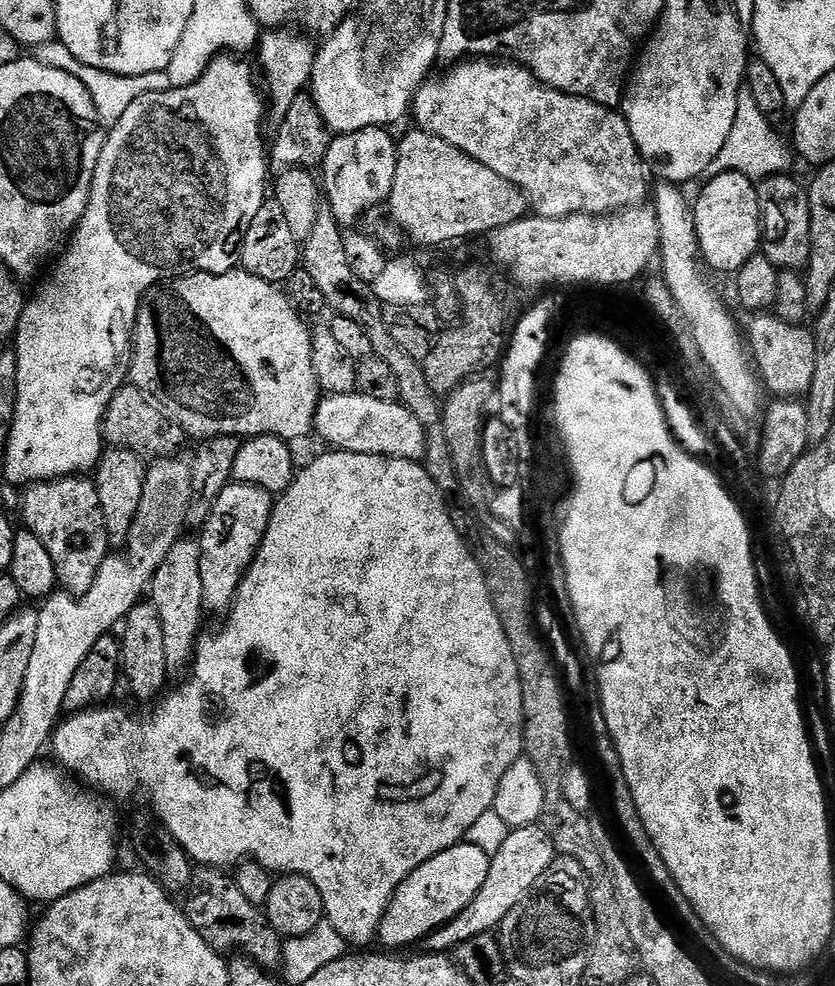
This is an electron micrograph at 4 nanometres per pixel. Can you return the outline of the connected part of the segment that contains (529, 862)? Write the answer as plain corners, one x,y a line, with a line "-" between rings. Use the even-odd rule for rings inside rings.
539,823
511,829
500,851
490,858
482,890
478,890
478,894
470,902
470,906
466,906
466,910
462,910
450,922
435,928
429,934
426,938
427,951
432,954
448,954
451,953
451,948
452,951
459,949
460,945
477,940
479,936
495,933
503,925
506,914
510,914
510,910
514,910
518,902
529,899
542,874
550,870
557,855
554,838
550,838
548,831

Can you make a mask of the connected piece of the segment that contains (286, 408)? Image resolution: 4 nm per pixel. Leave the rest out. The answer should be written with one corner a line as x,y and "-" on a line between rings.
243,270
223,272
215,276
209,272
194,272
166,280
148,289
140,300
136,325
132,328
132,363
130,380
141,392
156,392
180,420
184,420
184,431
189,437
207,438
209,436
276,436
280,440
295,442
307,432
313,431
316,422
316,405
322,399
322,391
317,383
314,366
311,364
312,334
309,325
300,322
300,316
292,309
292,304
280,293
281,289
269,280
250,275

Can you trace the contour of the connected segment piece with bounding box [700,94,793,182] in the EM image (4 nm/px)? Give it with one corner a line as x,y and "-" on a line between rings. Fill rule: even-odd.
748,94
741,95
734,126
730,130
730,138
726,138
726,146
718,150
718,158
714,158
714,162
710,162
706,170
702,170
700,180
707,182
718,178
718,174
723,172
737,172
749,176
754,182
759,182
765,180
767,176
787,173
791,169
788,167
791,166
793,157
790,155
789,145
785,144
780,141
779,134
772,129
771,122
764,117
763,110
748,97

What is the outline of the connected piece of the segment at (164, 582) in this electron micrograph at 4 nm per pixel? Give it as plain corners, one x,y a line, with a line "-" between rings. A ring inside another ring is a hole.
182,538
170,546
170,554
158,566
150,585
150,602
158,610
162,622
162,638
166,646
166,662
170,666
187,665
193,659
198,642
200,619
206,613
202,594
202,566
199,539

